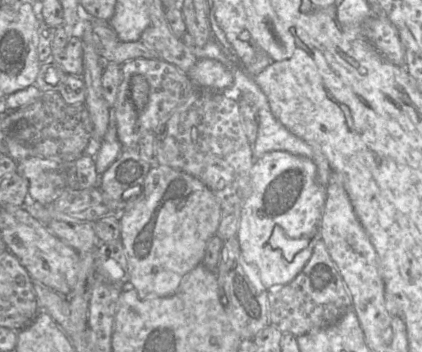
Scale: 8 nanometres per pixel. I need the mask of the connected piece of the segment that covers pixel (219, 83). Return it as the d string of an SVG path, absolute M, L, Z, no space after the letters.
M198 59L193 68L187 73L196 89L225 91L233 85L231 71L217 60Z

